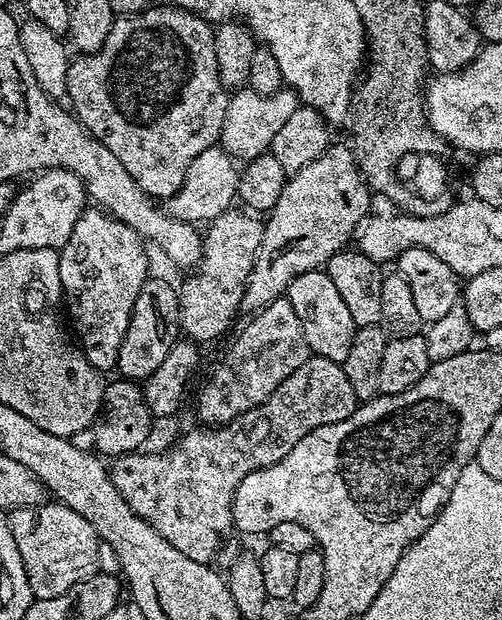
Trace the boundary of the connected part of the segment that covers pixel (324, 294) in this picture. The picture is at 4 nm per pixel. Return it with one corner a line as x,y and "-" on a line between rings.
324,270
300,274
300,278
292,278
292,282
286,287
285,298
292,310
296,310
296,318
300,318
300,330
304,330
304,338
311,353
342,365
344,358
348,358
356,326
352,322
352,314
348,314
348,306
344,306
340,293
336,291
332,278
328,278

